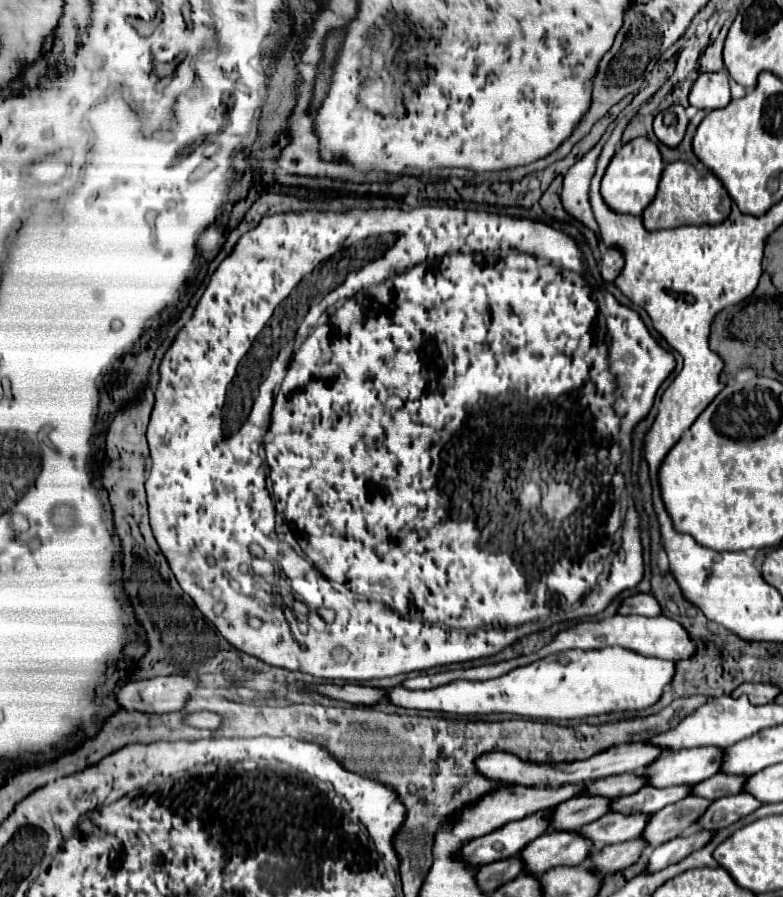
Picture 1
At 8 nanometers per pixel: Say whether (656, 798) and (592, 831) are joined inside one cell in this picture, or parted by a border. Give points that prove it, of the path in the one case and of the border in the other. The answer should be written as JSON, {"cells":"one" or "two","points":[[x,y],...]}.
{"cells":"two","points":[[612,812],[620,812],[626,815],[631,815],[634,813],[651,814]]}

